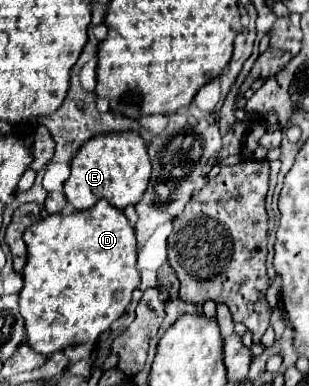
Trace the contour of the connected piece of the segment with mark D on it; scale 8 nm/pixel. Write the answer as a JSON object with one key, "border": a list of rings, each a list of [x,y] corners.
{"border":[[[97,201],[87,211],[75,211],[71,215],[47,215],[39,223],[31,225],[23,237],[27,243],[27,265],[23,269],[19,309],[25,319],[27,343],[45,357],[75,343],[93,345],[99,335],[125,313],[131,293],[139,287],[139,271],[135,267],[137,241],[127,217],[107,201]]]}

